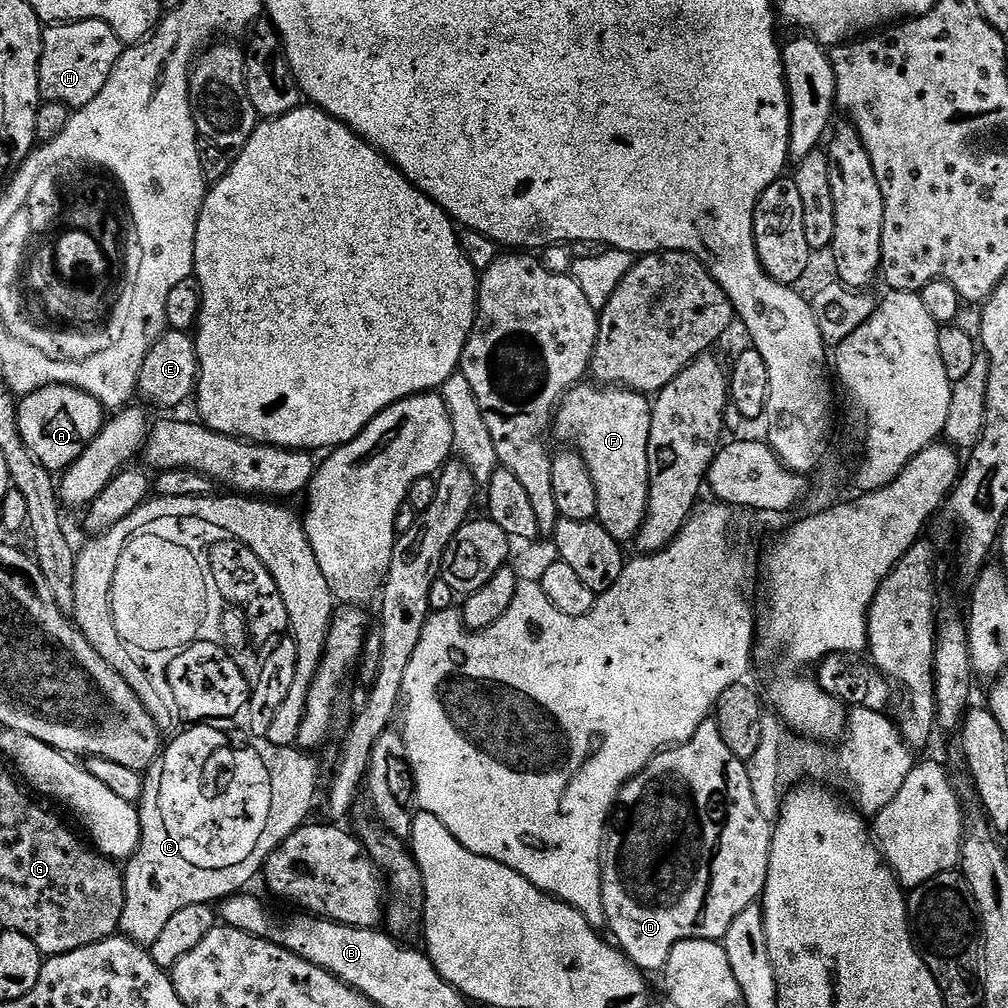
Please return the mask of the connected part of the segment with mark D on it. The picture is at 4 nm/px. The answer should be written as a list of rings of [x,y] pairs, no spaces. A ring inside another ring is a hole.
[[[709,718],[685,744],[675,748],[665,748],[648,765],[645,766],[630,782],[626,782],[620,791],[618,807],[610,820],[606,832],[604,854],[600,869],[602,870],[602,906],[608,919],[607,931],[616,935],[615,943],[621,952],[645,973],[659,973],[664,967],[666,958],[670,958],[670,950],[683,940],[715,940],[723,941],[726,930],[730,930],[730,922],[742,914],[751,904],[757,903],[764,895],[768,863],[770,862],[770,846],[772,845],[773,825],[758,810],[758,802],[754,802],[754,790],[750,790],[750,774],[745,761],[730,754],[726,742],[722,742],[722,734],[718,730],[715,719]]]

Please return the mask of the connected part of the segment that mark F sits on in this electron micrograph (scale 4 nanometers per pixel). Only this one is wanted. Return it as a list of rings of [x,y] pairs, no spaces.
[[[581,383],[572,389],[560,401],[554,413],[554,432],[564,440],[573,440],[575,451],[586,462],[590,470],[590,478],[594,482],[594,490],[598,494],[598,510],[596,520],[621,542],[635,541],[638,530],[646,518],[648,495],[650,494],[650,462],[648,447],[650,446],[650,422],[652,421],[652,404],[643,392],[634,392],[630,388],[619,386],[597,386],[595,383]]]

